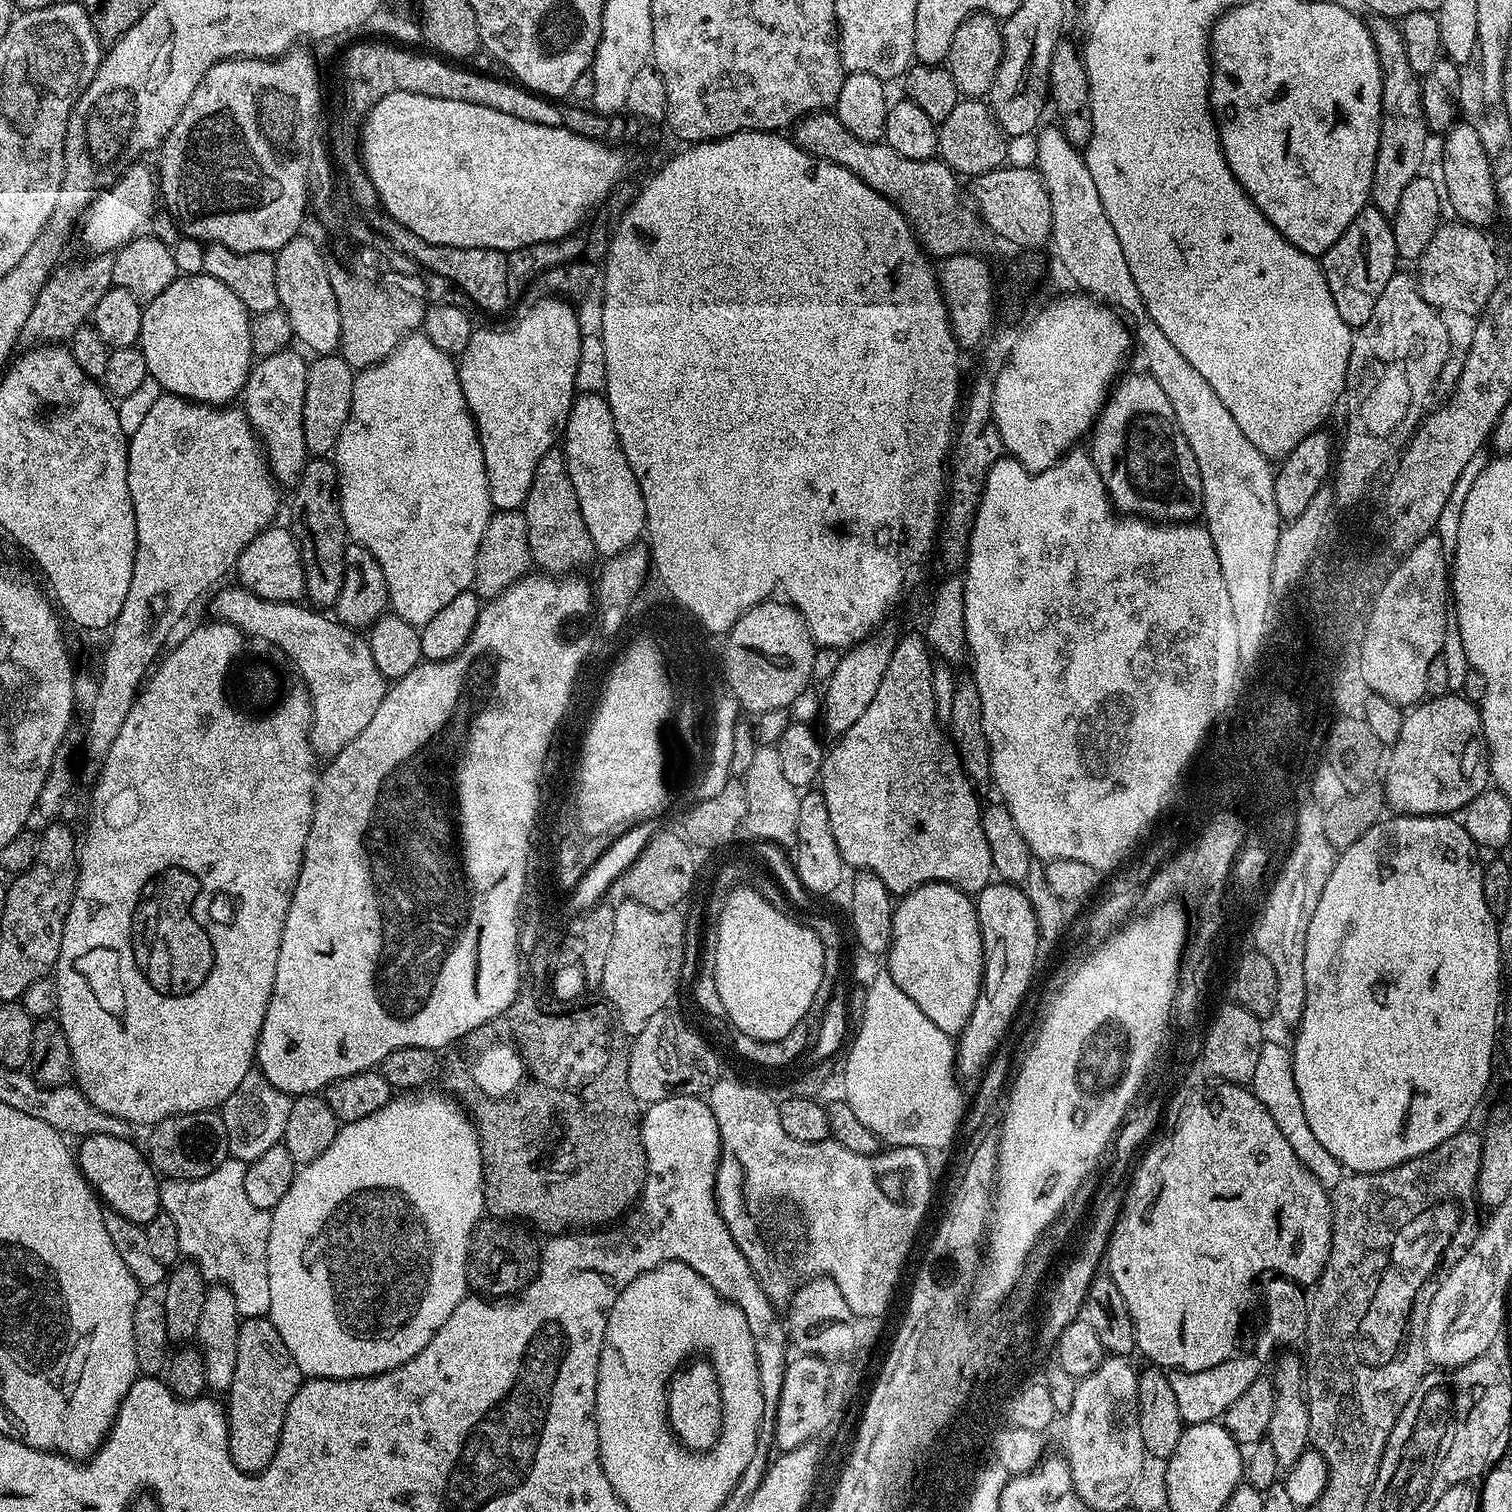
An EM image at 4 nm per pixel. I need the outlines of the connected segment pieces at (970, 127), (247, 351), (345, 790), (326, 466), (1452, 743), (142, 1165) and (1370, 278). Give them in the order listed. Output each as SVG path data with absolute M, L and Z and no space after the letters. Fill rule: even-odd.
M961 98L950 110L945 120L939 121L939 159L952 167L952 171L964 178L981 176L1001 167L1008 156L1009 137L998 126L992 116L991 107L980 98ZM964 175L964 176L963 176Z
M177 275L174 282L170 282L170 286L166 286L166 290L162 290L162 294L158 294L154 299L147 301L143 305L144 313L142 314L142 330L140 331L140 339L138 347L141 354L146 358L146 370L149 377L158 382L158 386L169 396L181 396L184 400L192 400L195 404L210 404L213 406L228 406L233 403L232 400L241 395L244 391L244 384L248 380L248 374L252 371L254 357L252 355L252 347L250 346L250 326L252 325L248 307L242 302L242 298L238 298L238 294L234 294L234 290L230 290L226 286L222 286L222 282L218 282L218 278L210 278L206 275L199 276L182 276Z
M529 574L515 580L502 594L481 607L478 622L474 622L474 630L458 654L448 660L421 662L410 674L395 681L385 691L382 706L378 706L366 730L362 730L342 754L323 765L316 781L316 801L300 877L282 930L272 997L256 1043L254 1064L270 1086L293 1098L320 1094L342 1078L383 1065L386 1054L394 1050L406 1046L444 1050L476 1027L504 1015L512 992L516 992L512 904L520 898L519 884L528 880L530 841L535 818L541 811L536 805L536 772L540 772L540 756L544 756L548 732L552 732L552 724L556 724L556 716L560 716L560 708L564 708L564 700L568 700L572 672L576 672L580 656L588 652L586 626L594 617L593 585L578 577L576 574L564 574L559 578L552 574Z
M328 458L309 459L308 465L302 470L291 492L290 531L296 537L296 544L300 547L302 554L302 566L306 578L304 591L307 599L312 599L313 605L335 605L338 594L342 590L344 559L350 543L350 537L340 513L340 494L335 463Z
M1463 694L1434 696L1417 703L1405 715L1402 734L1398 734L1389 752L1392 753L1386 756L1388 773L1384 776L1382 791L1393 813L1405 816L1456 814L1489 787L1488 749L1480 725L1480 710Z
M94 1134L79 1141L80 1149L74 1155L80 1172L88 1179L93 1192L107 1207L113 1208L122 1218L130 1218L135 1224L149 1224L161 1212L160 1181L147 1155L131 1144L131 1139L110 1134Z
M1371 206L1358 210L1354 222L1350 222L1350 226L1342 230L1342 238L1338 238L1338 242L1334 242L1334 246L1324 252L1322 267L1326 286L1330 286L1330 294L1334 298L1334 306L1338 306L1338 314L1342 314L1342 322L1346 322L1354 330L1370 322L1370 314L1374 314L1374 305L1378 303L1382 290L1386 290L1386 282L1390 282L1392 275L1398 271L1391 219L1384 216L1382 210Z

